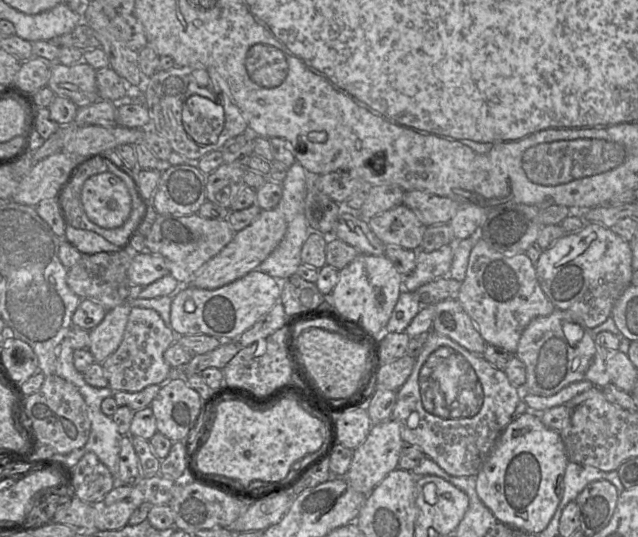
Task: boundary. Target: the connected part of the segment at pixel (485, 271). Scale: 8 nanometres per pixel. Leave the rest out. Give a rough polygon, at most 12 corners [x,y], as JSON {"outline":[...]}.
{"outline":[[482,238],[457,300],[487,344],[513,355],[556,309],[525,252]]}

